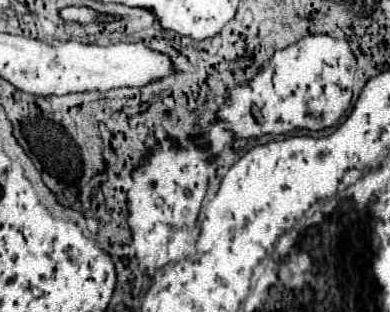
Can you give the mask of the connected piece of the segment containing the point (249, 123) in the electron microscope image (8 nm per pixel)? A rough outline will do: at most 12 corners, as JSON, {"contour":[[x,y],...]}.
{"contour":[[343,38],[277,50],[215,102],[233,138],[333,126],[357,60]]}

